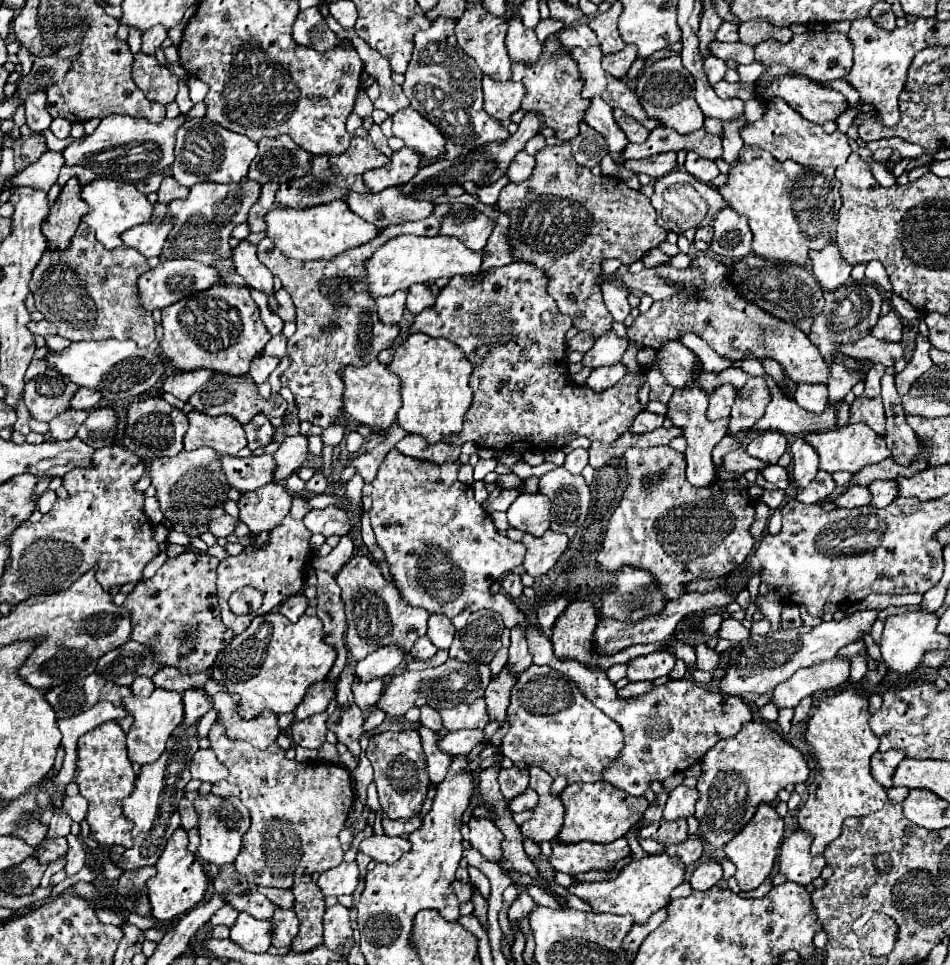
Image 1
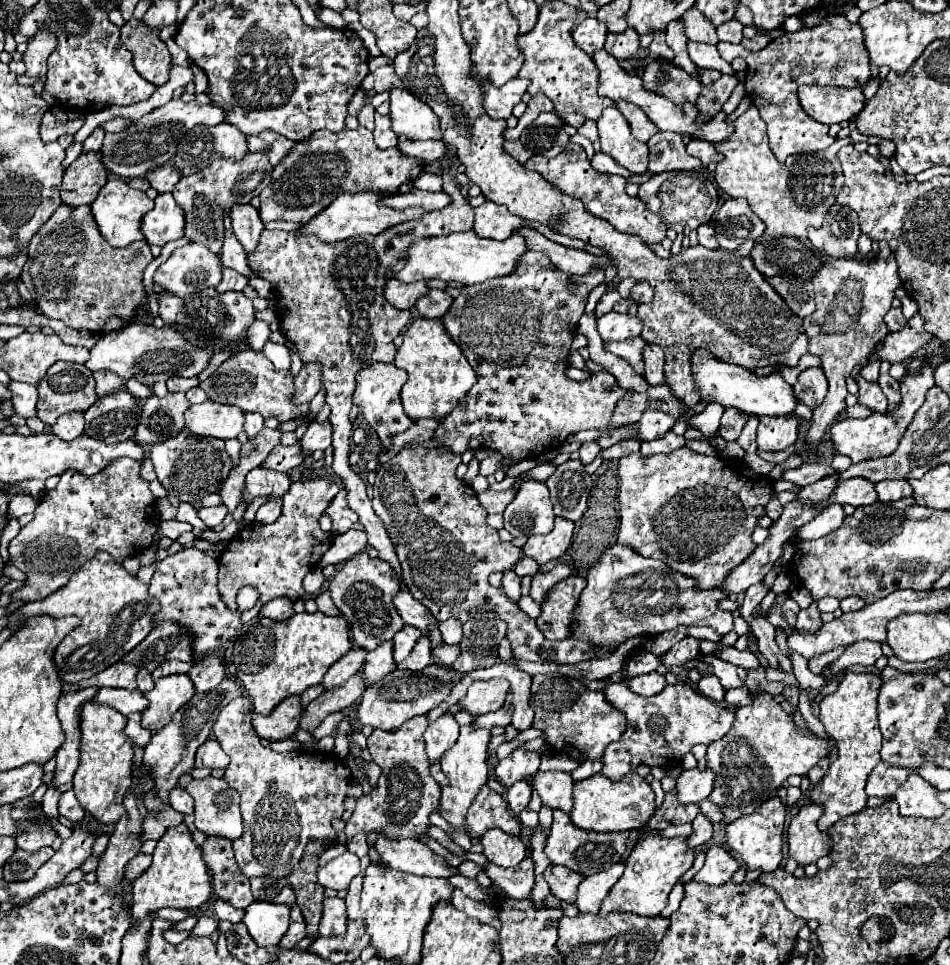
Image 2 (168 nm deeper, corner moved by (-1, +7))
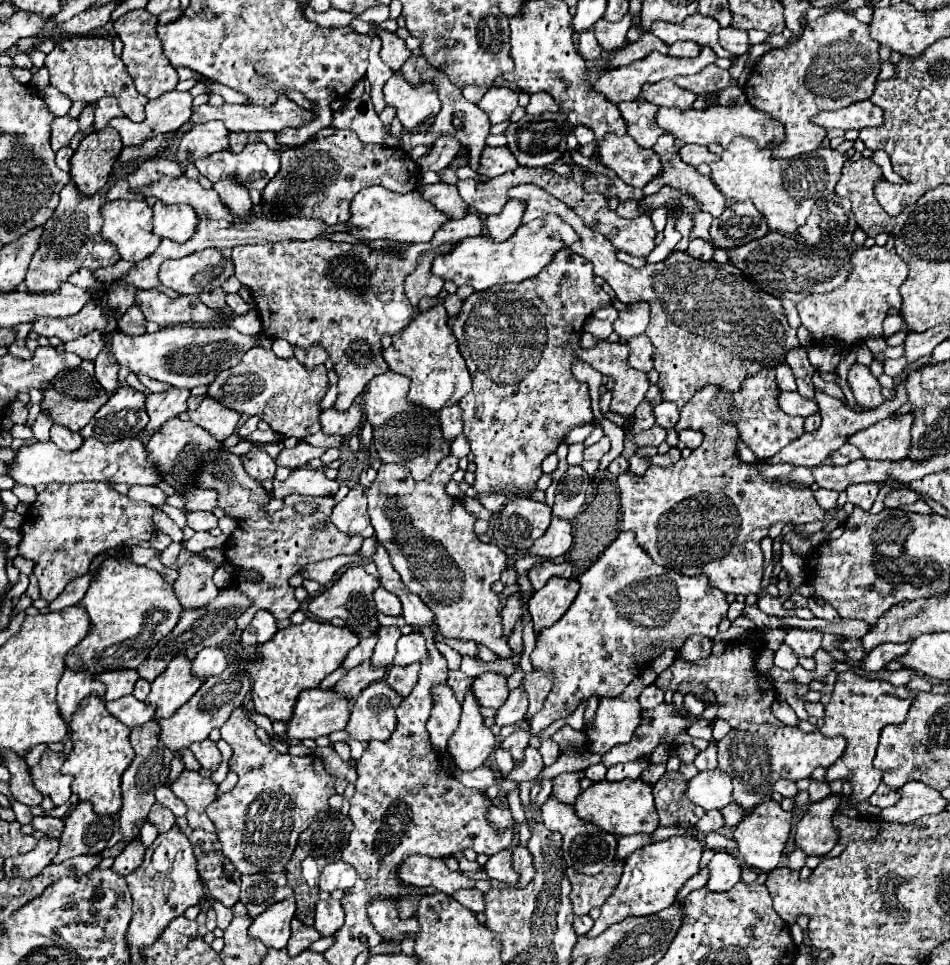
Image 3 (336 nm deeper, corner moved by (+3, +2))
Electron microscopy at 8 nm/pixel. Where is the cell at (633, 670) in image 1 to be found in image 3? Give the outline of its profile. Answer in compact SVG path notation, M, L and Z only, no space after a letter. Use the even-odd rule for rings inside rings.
M704 636L688 638L688 642L684 642L684 646L678 650L680 658L684 658L688 662L696 662L700 658L708 658L710 652L712 652L712 640L704 638Z

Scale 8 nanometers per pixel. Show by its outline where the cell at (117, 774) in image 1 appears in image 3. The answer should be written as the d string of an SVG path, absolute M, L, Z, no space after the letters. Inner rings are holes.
M88 696L78 710L78 714L72 718L72 740L74 740L74 750L66 758L62 770L64 774L72 774L72 792L82 800L82 802L92 802L96 814L104 816L114 816L118 814L122 806L122 794L120 794L120 776L128 768L128 764L134 758L134 750L130 746L130 728L122 724L122 730L104 730L104 728L116 728L118 720L108 714L104 700L98 696Z

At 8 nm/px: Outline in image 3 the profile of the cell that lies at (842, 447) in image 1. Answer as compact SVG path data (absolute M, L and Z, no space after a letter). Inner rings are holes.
M912 414L884 418L870 428L848 436L846 442L856 446L868 460L898 462L908 456L912 420Z

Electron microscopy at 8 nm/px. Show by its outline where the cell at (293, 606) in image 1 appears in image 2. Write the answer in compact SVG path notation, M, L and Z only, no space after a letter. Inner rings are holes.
M280 597L274 601L268 601L268 605L260 611L258 619L272 619L272 621L284 621L288 617L292 617L292 601L288 601L288 597Z

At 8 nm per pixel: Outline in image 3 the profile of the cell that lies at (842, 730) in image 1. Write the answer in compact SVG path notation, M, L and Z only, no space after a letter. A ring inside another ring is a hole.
M840 672L838 682L834 684L832 700L824 708L824 724L820 732L828 738L844 736L846 750L844 754L829 768L826 769L826 781L846 780L852 786L852 794L844 798L844 806L852 808L860 802L868 800L876 786L882 780L882 774L872 766L880 730L890 722L904 722L908 706L912 704L914 692L908 688L892 686L886 680L870 680L864 676L856 676L854 672Z

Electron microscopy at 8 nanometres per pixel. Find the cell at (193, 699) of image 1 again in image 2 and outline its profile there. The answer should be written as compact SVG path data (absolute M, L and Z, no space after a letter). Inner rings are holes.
M204 653L204 657L200 657L200 661L194 661L188 675L190 675L192 683L196 685L196 693L210 691L226 677L222 661L210 653Z

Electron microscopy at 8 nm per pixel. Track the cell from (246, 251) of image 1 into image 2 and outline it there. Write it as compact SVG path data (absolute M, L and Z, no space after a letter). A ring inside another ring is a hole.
M250 203L244 205L232 205L230 209L230 219L232 219L232 231L242 243L246 253L252 253L258 245L258 237L264 229L264 223L260 221L258 209L252 207Z

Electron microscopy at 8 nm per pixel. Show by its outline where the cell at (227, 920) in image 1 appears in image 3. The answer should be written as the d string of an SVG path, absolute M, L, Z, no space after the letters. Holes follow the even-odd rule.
M214 902L212 906L214 906L216 916L218 916L218 928L220 928L220 930L224 930L224 928L232 922L234 912L232 912L232 908L226 908L222 902Z

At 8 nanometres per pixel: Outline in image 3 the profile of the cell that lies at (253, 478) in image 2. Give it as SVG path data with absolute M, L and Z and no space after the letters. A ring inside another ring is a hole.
M252 448L248 454L244 454L244 470L258 482L264 482L266 478L274 480L276 476L276 464L274 460L258 448Z

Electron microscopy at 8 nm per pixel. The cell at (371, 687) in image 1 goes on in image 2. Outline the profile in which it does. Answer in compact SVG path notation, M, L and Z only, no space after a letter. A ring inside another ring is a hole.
M384 641L376 649L368 651L362 677L368 685L374 685L380 679L384 679L388 673L392 673L394 669L396 669L396 663L392 657L392 641Z

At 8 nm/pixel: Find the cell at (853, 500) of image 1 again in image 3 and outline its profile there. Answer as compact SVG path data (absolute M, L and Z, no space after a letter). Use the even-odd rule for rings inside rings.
M872 482L872 484L852 484L846 488L848 494L848 502L852 502L854 506L862 508L862 510L870 510L876 496L880 492L880 484Z

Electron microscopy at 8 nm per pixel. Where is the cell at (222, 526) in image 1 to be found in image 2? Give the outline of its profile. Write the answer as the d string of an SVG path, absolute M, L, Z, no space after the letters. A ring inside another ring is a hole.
M224 505L210 507L210 509L198 509L198 517L206 523L208 529L214 529L216 525L220 525L226 515L228 515L228 509L224 509Z

